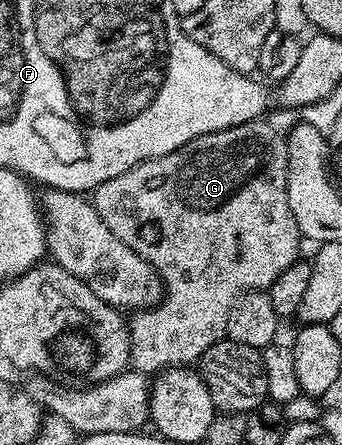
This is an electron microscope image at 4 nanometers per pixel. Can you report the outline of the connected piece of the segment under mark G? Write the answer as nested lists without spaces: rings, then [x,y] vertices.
[[[253,121],[243,123],[230,129],[222,129],[214,133],[206,133],[162,157],[154,157],[132,167],[126,173],[118,173],[118,177],[110,177],[110,181],[102,181],[96,190],[91,192],[90,202],[96,208],[98,217],[106,221],[110,233],[118,237],[134,253],[138,253],[148,261],[160,277],[160,282],[166,288],[166,294],[154,307],[140,309],[130,319],[128,326],[128,340],[131,341],[130,367],[133,371],[139,371],[141,375],[149,377],[166,371],[170,367],[183,367],[195,364],[210,349],[210,345],[221,342],[228,334],[228,318],[232,312],[232,306],[241,295],[249,291],[267,292],[272,282],[292,264],[301,258],[300,243],[302,236],[298,229],[298,221],[294,221],[294,213],[290,213],[290,197],[286,193],[286,181],[288,180],[288,145],[285,136],[268,121]]]

